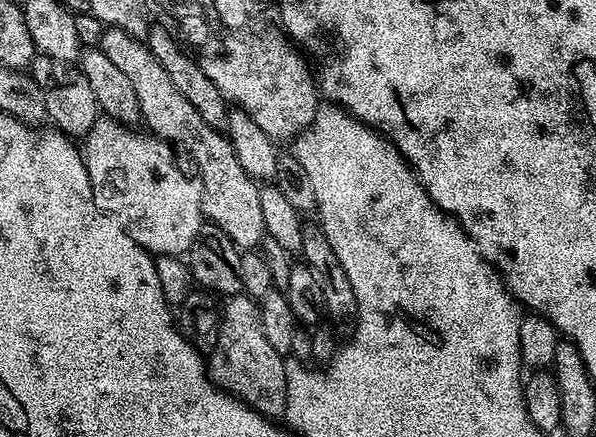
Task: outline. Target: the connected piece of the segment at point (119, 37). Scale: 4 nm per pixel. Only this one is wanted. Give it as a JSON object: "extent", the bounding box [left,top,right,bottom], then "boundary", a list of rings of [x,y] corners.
{"extent":[99,28,266,250],"boundary":[[[106,28],[101,34],[99,48],[103,51],[103,55],[107,55],[107,59],[111,59],[111,63],[115,63],[115,67],[119,67],[119,71],[123,71],[123,75],[127,75],[131,87],[135,87],[144,128],[154,137],[160,137],[162,141],[173,146],[178,154],[186,153],[193,160],[193,165],[197,168],[195,176],[201,183],[201,211],[204,220],[210,225],[217,225],[219,231],[223,231],[227,235],[227,239],[231,239],[231,243],[236,245],[238,250],[256,250],[261,237],[263,241],[266,236],[263,227],[263,207],[259,207],[261,189],[258,182],[254,181],[252,177],[248,177],[243,171],[243,167],[239,167],[239,159],[235,155],[233,144],[230,143],[228,136],[222,130],[211,127],[211,123],[203,120],[203,115],[199,115],[199,111],[195,111],[195,107],[191,107],[191,103],[183,96],[183,91],[179,91],[179,87],[175,87],[175,83],[171,83],[171,75],[167,75],[167,71],[163,71],[159,59],[155,59],[155,55],[151,55],[148,44],[142,38],[127,35],[127,31]]]}

